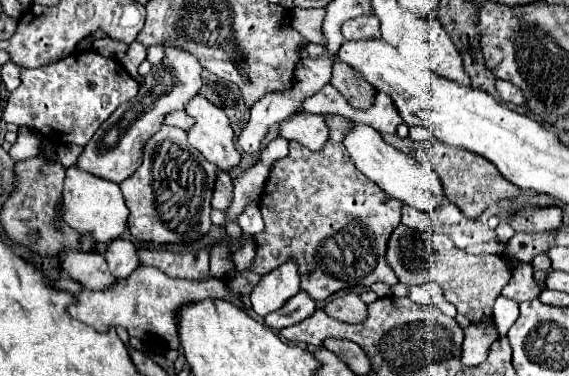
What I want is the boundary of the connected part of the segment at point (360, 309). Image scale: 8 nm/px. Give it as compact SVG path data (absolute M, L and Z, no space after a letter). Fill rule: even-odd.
M345 294L341 298L333 298L325 304L325 314L347 322L347 324L361 324L367 318L367 304L359 298L359 294Z

